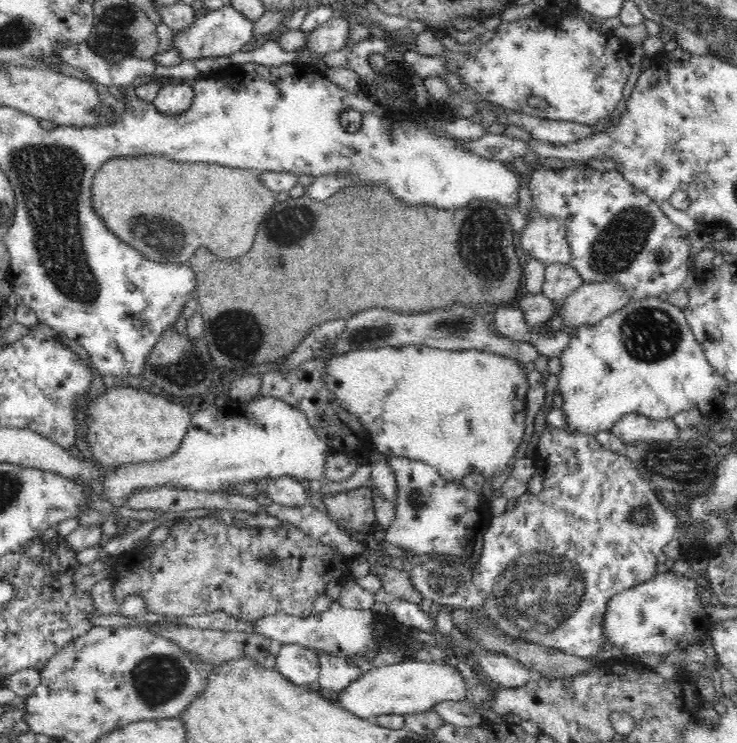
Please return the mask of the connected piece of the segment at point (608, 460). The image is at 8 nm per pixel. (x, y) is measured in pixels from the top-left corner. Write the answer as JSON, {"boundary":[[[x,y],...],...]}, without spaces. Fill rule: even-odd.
{"boundary":[[[546,423],[546,430],[541,434],[539,444],[532,458],[536,464],[536,471],[544,477],[544,490],[539,494],[525,493],[517,499],[516,506],[512,511],[506,511],[502,516],[491,518],[488,528],[483,535],[483,549],[479,558],[479,574],[476,576],[476,583],[479,586],[481,594],[485,595],[485,603],[480,608],[472,608],[474,613],[480,613],[490,619],[504,635],[516,640],[530,640],[532,644],[543,644],[545,647],[553,646],[566,654],[587,658],[590,655],[596,655],[601,652],[605,640],[603,636],[603,616],[608,602],[612,596],[618,592],[624,592],[632,586],[638,586],[645,580],[650,580],[656,576],[656,565],[662,560],[662,548],[673,538],[677,538],[678,517],[674,510],[667,503],[662,501],[656,494],[656,488],[651,486],[646,478],[643,478],[636,469],[636,466],[625,456],[605,450],[598,440],[598,437],[591,434],[576,434],[575,432],[566,432],[562,428],[552,427]],[[636,506],[647,506],[650,509],[650,520],[646,524],[633,522],[633,511]]]}

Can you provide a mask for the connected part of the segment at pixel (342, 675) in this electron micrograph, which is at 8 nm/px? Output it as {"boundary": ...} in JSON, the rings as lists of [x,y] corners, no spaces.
{"boundary":[[[315,651],[319,658],[320,672],[318,682],[323,693],[339,693],[344,690],[350,681],[356,680],[363,672],[352,665],[350,658],[331,657],[322,651]]]}

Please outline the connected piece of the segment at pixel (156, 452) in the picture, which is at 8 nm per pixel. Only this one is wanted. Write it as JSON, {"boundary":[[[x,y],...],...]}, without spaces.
{"boundary":[[[125,386],[107,387],[105,395],[89,403],[85,416],[89,450],[108,471],[137,463],[156,463],[172,457],[180,449],[191,418],[184,406],[172,404],[164,396]]]}

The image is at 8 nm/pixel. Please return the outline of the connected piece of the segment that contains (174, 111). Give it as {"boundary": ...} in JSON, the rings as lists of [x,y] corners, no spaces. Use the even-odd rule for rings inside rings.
{"boundary":[[[182,82],[177,85],[162,86],[153,104],[158,112],[164,113],[165,116],[179,116],[190,109],[193,98],[192,87]]]}

